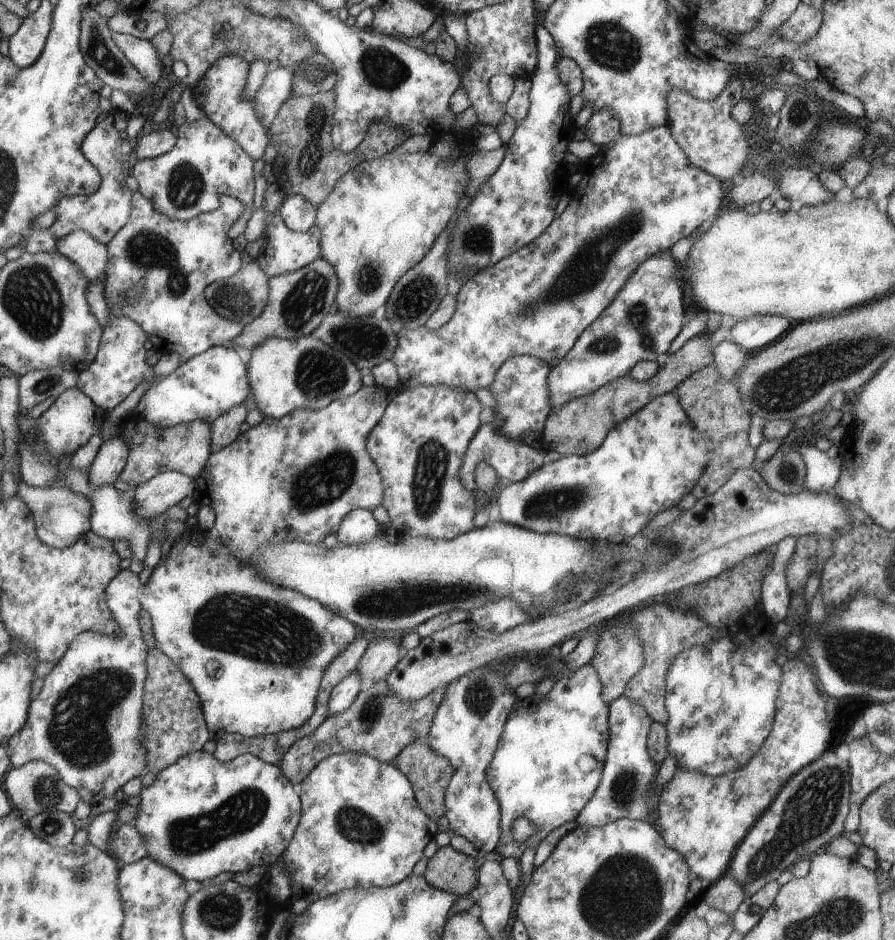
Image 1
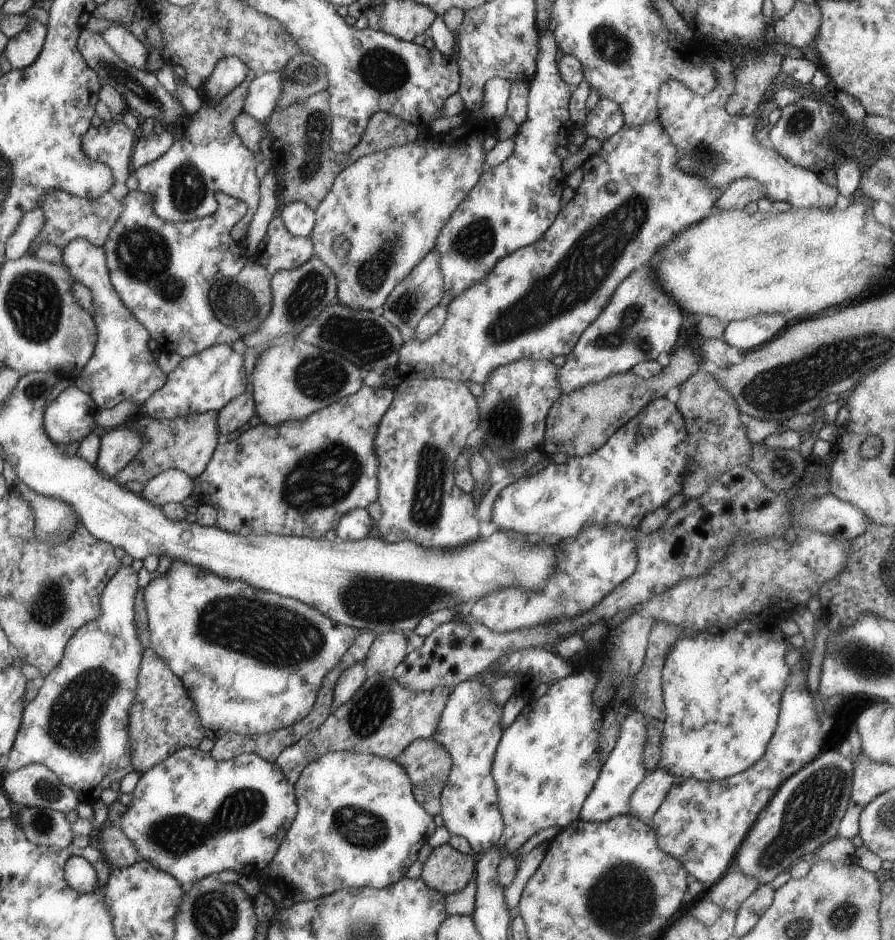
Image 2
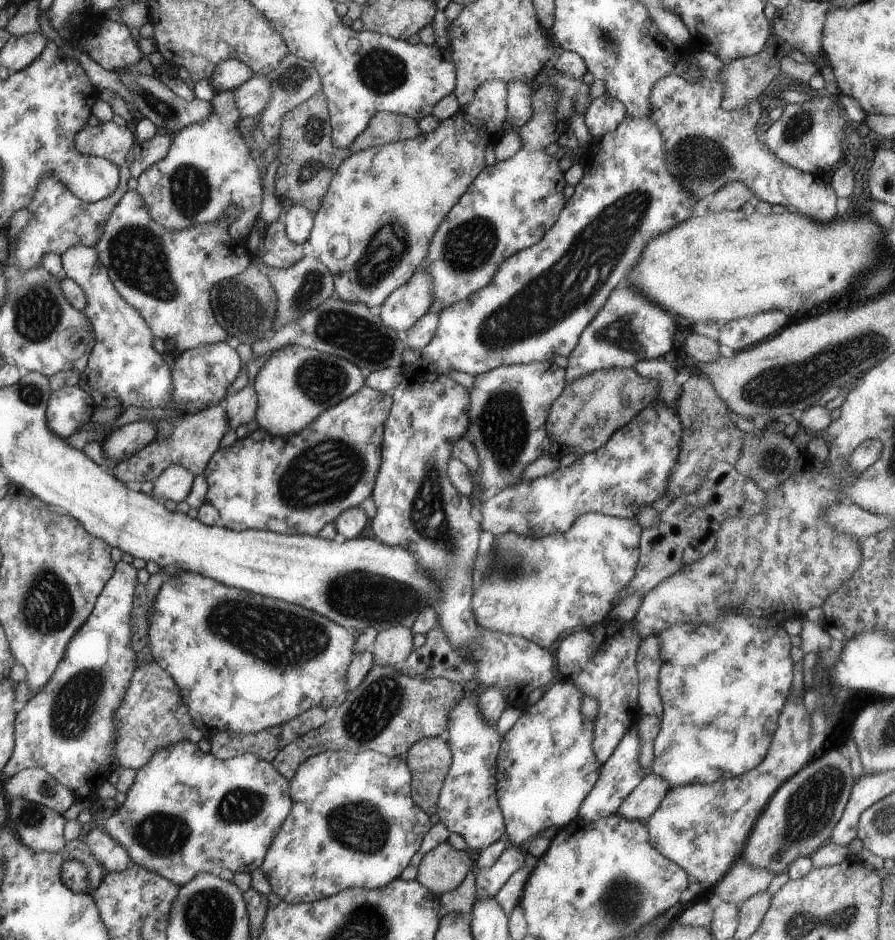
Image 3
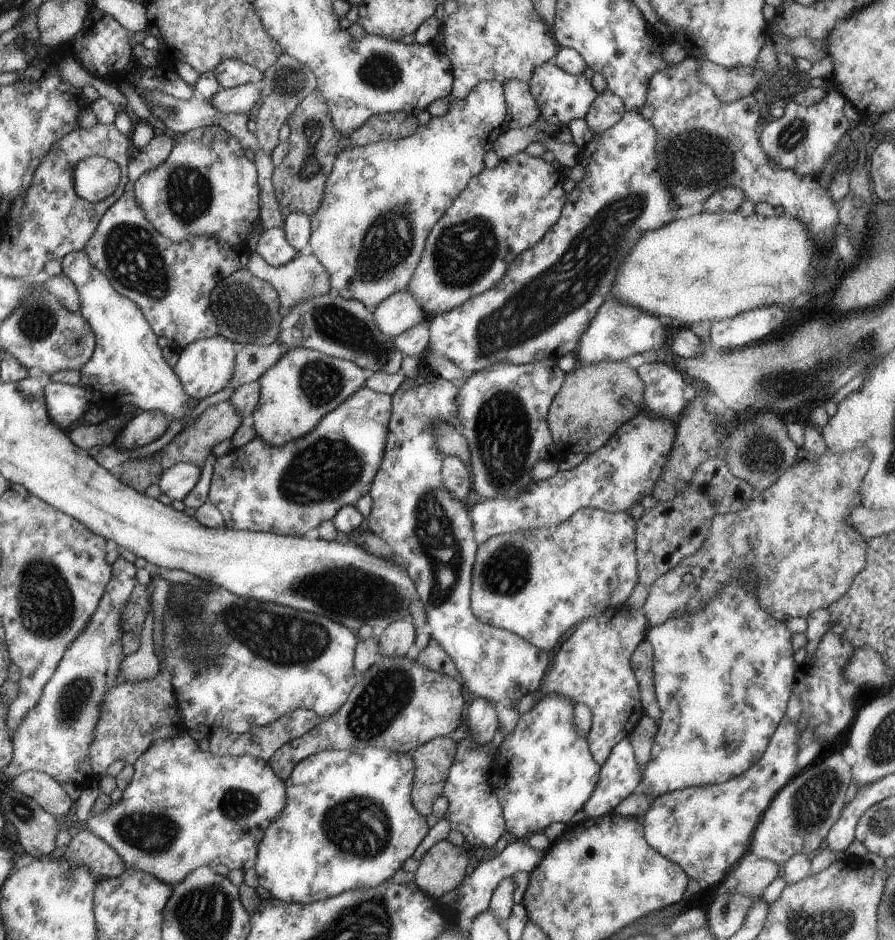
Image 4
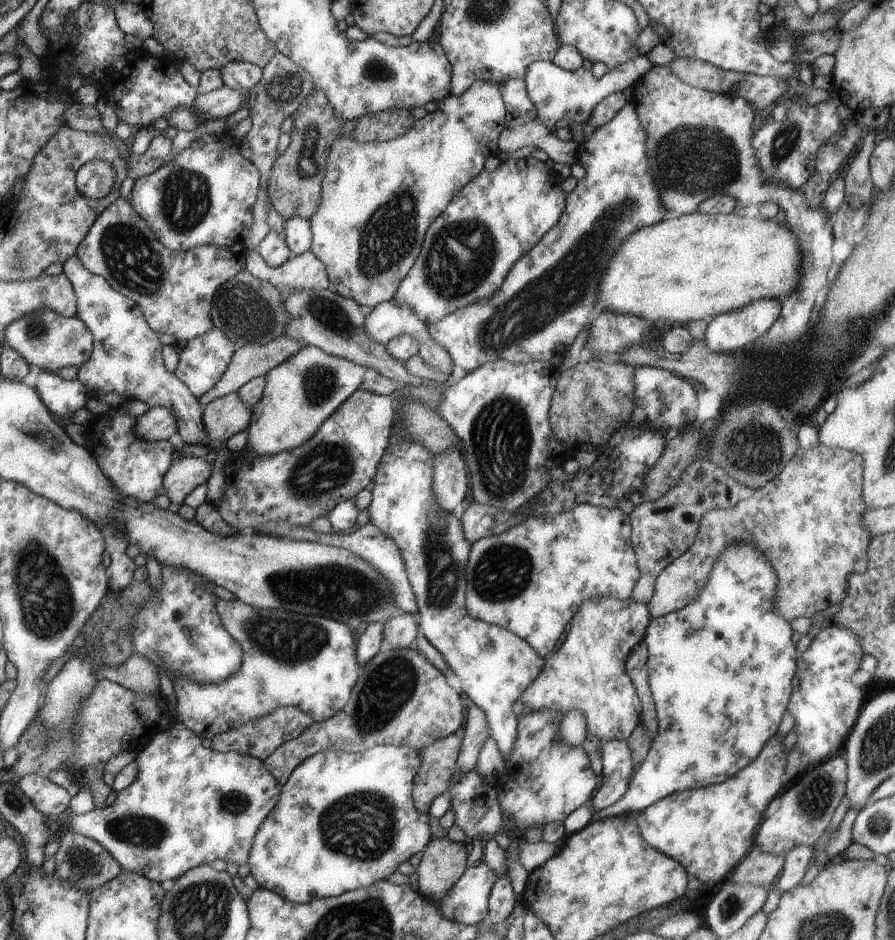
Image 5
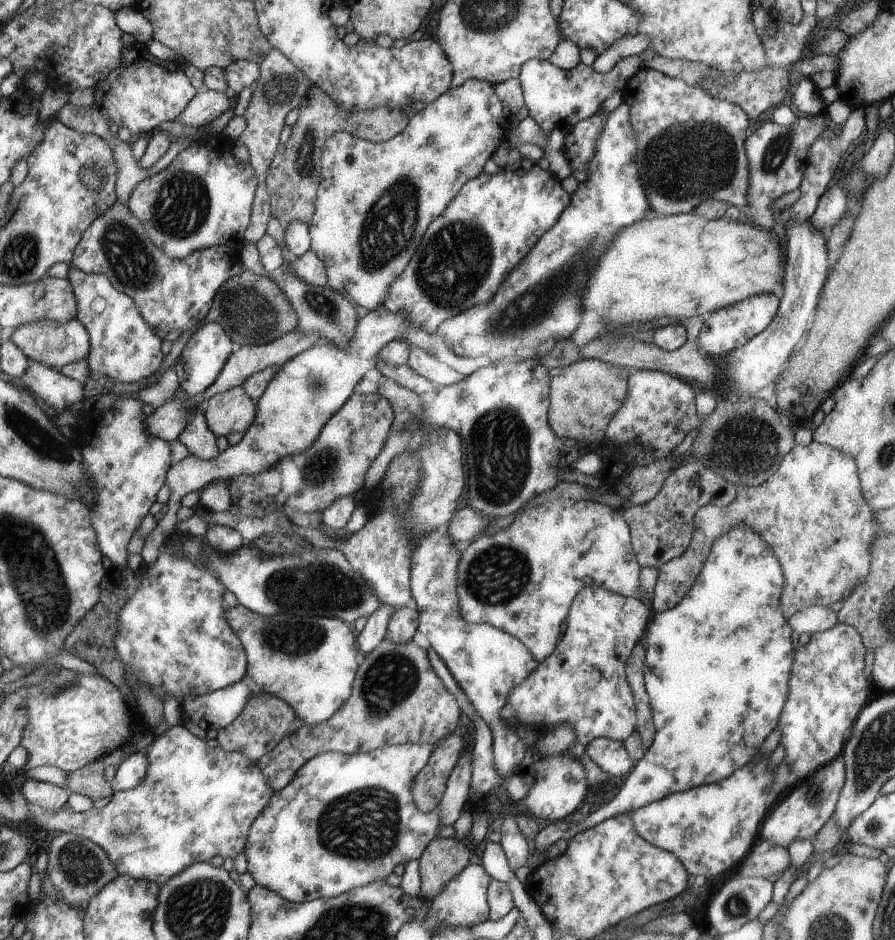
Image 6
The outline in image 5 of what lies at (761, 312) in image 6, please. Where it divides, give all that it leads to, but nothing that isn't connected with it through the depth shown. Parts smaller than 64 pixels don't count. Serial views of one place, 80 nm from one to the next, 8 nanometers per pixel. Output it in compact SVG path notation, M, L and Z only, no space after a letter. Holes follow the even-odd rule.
M758 299L747 307L719 314L716 318L708 319L704 338L708 348L717 353L742 352L743 348L750 346L760 336L771 330L771 326L782 315L782 302L779 299Z

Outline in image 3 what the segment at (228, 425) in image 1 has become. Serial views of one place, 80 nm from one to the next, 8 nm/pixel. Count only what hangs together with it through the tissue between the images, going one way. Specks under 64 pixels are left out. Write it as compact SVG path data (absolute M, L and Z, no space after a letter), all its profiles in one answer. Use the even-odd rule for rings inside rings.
M246 386L235 394L229 394L222 405L231 418L231 429L237 429L244 424L250 424L257 412L258 394L254 386Z

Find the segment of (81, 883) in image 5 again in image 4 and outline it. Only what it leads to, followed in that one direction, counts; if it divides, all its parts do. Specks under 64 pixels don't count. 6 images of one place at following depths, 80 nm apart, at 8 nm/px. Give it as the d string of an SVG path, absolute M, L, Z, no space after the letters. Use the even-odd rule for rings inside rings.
M88 829L80 830L67 845L64 857L76 865L88 865L97 880L117 877L127 870L123 858L102 837Z

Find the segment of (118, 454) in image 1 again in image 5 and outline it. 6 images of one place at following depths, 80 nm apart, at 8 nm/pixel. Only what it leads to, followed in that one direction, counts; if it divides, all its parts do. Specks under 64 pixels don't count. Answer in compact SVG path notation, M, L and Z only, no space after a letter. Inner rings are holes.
M152 407L140 415L136 434L147 441L163 441L166 439L177 439L178 418L164 407Z

